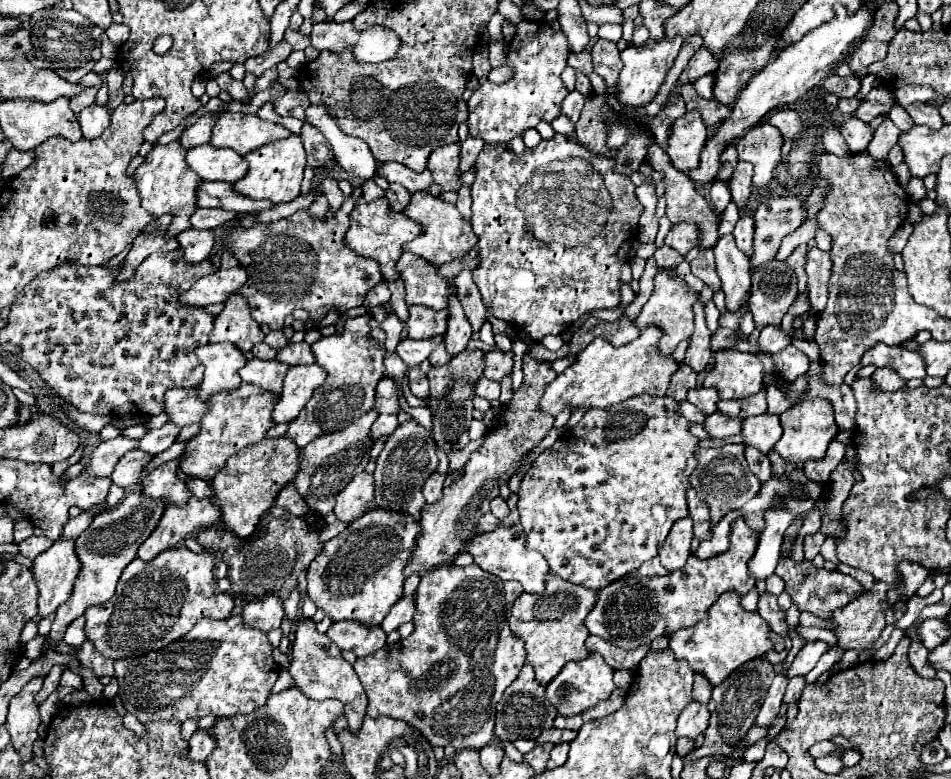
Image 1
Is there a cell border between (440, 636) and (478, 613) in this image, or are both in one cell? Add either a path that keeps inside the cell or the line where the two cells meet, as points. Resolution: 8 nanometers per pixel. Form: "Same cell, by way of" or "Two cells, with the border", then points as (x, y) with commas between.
Same cell, by way of (464, 608)

